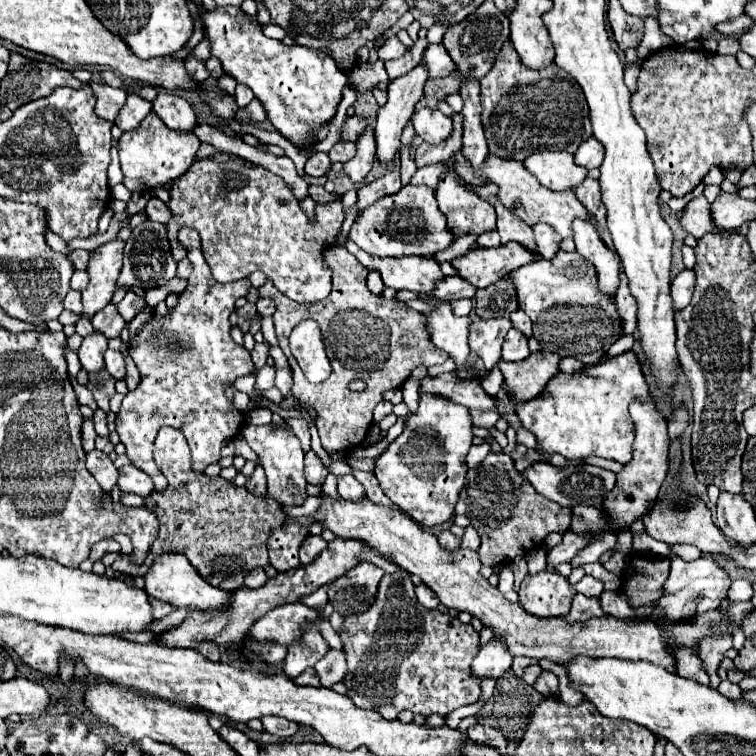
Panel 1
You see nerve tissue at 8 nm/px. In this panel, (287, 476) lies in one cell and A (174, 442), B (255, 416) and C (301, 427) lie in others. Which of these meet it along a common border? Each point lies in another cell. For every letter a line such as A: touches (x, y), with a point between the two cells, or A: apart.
A: touches (274, 499)
B: touches (257, 425)
C: touches (295, 435)

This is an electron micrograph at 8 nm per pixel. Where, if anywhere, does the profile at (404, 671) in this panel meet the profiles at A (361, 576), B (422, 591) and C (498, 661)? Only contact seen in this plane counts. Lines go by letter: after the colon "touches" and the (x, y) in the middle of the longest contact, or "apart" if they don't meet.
A: touches (372, 601)
B: touches (420, 602)
C: touches (471, 667)

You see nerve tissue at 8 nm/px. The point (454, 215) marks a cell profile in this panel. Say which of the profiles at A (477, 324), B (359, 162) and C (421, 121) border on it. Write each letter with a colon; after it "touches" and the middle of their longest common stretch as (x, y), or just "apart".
A: apart
B: apart
C: apart

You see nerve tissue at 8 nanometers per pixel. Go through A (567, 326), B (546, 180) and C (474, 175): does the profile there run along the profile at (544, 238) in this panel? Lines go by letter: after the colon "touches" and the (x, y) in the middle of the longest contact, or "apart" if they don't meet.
A: touches (551, 258)
B: apart
C: touches (551, 227)

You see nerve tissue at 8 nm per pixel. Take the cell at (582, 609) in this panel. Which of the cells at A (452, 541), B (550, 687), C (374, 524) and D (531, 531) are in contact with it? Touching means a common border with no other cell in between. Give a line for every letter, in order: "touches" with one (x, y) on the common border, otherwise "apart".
A: apart
B: apart
C: touches (583, 621)
D: apart

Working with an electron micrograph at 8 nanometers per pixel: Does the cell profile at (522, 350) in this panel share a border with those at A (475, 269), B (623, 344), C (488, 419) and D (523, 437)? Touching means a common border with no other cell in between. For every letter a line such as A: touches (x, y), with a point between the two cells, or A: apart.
A: apart
B: apart
C: apart
D: apart

